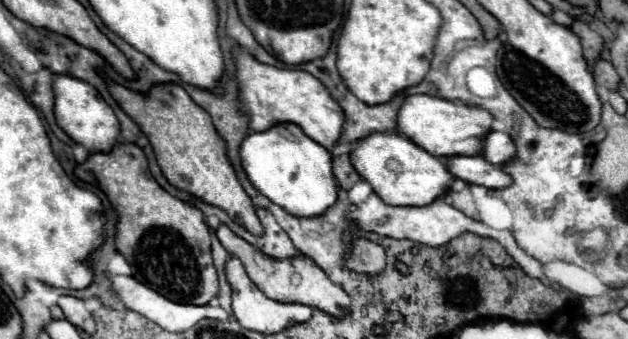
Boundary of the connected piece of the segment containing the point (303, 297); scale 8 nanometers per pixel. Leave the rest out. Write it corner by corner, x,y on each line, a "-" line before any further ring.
220,225
220,229
216,231
220,243
224,245
224,249
232,255
238,257
242,261
242,265
246,267
246,273
250,275
250,279
260,287
260,291
264,295
268,295
274,301
280,303
300,303
300,305
308,305
312,309
320,309
332,317
342,319
344,315
350,313
350,297
344,293
342,287
334,285
326,273
308,257
298,255
294,259
284,259
284,261
276,261
270,259
266,255
262,255
256,247
250,247
250,243
246,243
244,239
238,239
238,235
234,235
226,225

